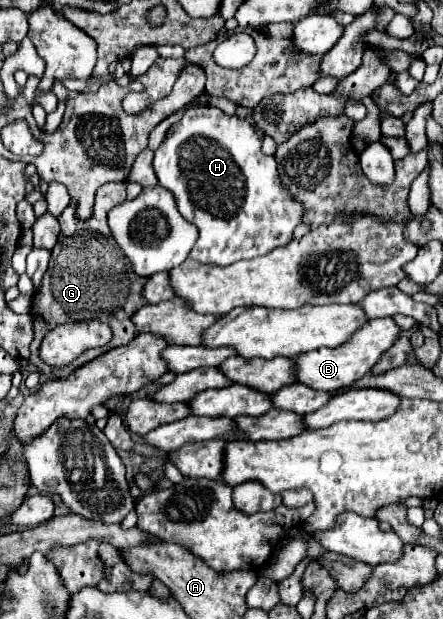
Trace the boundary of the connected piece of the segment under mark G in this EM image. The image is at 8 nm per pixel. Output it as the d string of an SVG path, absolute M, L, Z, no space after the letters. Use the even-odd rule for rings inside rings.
M110 182L110 184L104 184L104 186L98 188L96 198L94 198L94 204L96 204L94 208L96 210L94 210L92 218L78 220L78 216L76 216L78 202L76 200L72 200L66 206L66 210L58 216L58 222L60 222L58 244L52 250L50 266L48 266L48 272L46 272L46 276L42 280L42 290L34 296L34 308L32 308L34 342L30 346L30 350L32 350L30 362L48 376L66 378L74 368L94 360L104 350L112 350L112 348L128 344L138 334L138 330L136 330L136 326L132 322L132 314L148 304L146 298L144 298L144 286L146 286L148 278L138 276L132 270L130 260L126 258L122 248L118 248L118 244L112 238L110 228L108 228L108 212L114 206L122 204L124 200L126 200L126 182ZM90 242L92 242L92 266L90 266ZM86 244L88 244L88 254L86 254ZM72 320L100 320L100 322L108 324L112 328L112 334L114 334L112 342L108 342L106 348L92 350L90 354L78 356L72 362L72 366L52 368L52 366L44 364L40 354L38 354L42 338L52 328L56 328L58 324L72 322Z

